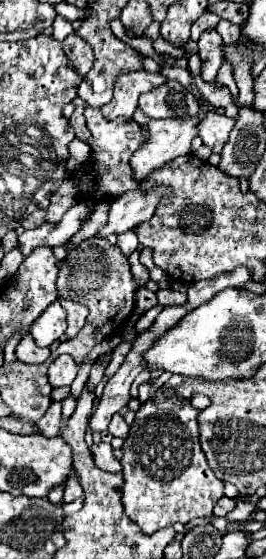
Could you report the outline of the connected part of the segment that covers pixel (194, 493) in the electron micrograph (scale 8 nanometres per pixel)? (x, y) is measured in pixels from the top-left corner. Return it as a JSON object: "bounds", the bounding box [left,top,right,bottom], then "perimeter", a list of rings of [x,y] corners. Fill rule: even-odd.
{"bounds":[122,388,224,534],"perimeter":[[[162,388],[158,390],[158,398],[154,402],[146,402],[136,412],[136,418],[130,426],[130,434],[122,446],[122,504],[130,520],[134,520],[144,534],[152,534],[164,526],[172,526],[176,522],[190,522],[194,518],[206,518],[212,514],[212,508],[218,498],[222,498],[224,482],[218,480],[208,468],[206,456],[198,442],[198,410],[192,408],[190,402],[180,398],[164,398]]]}

